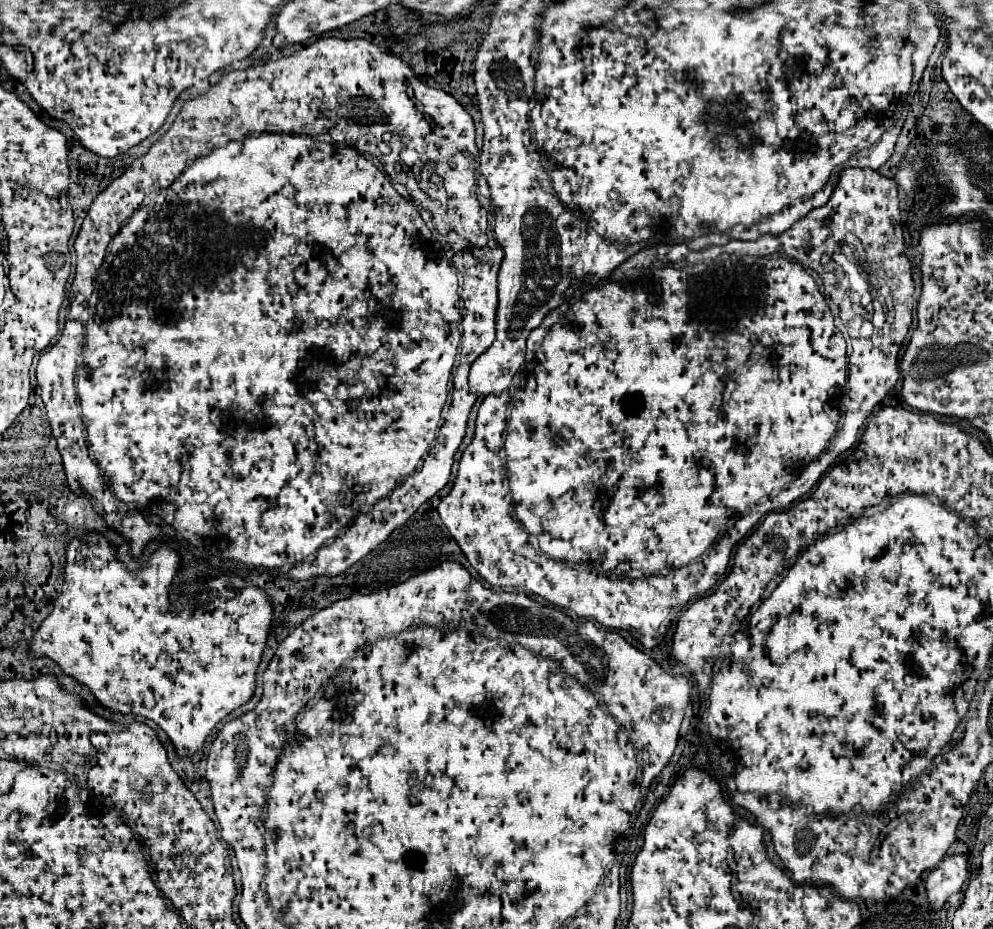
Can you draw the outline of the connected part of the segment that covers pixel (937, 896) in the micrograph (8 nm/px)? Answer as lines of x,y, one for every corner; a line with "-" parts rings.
964,855
946,857
936,869
926,877
926,893
934,909
942,907
946,899
960,891
968,879
968,861

